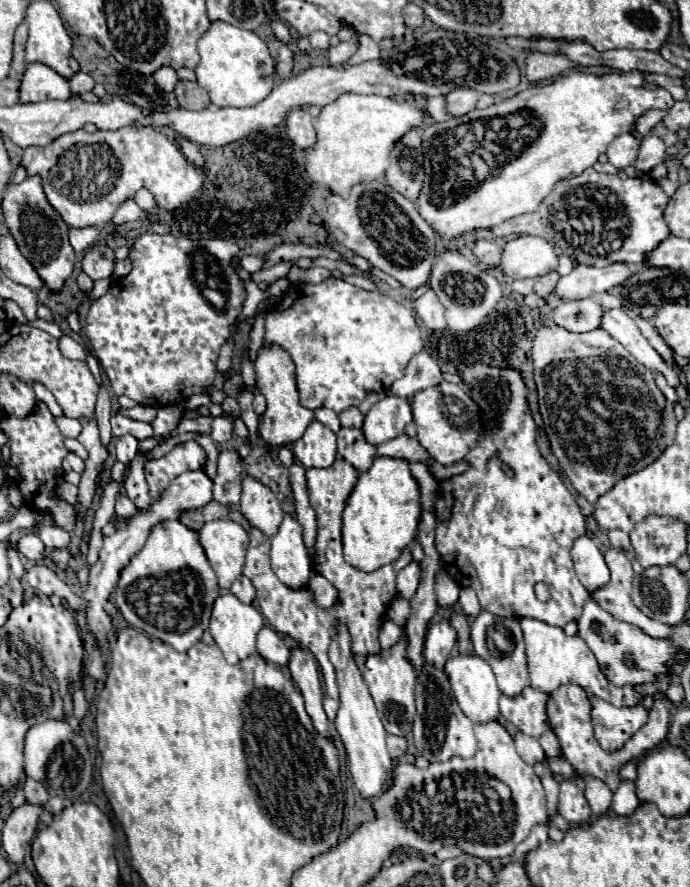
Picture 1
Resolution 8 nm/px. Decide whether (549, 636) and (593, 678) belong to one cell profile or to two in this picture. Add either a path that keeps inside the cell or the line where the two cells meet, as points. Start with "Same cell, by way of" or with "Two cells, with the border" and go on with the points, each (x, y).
Same cell, by way of (549, 644)

